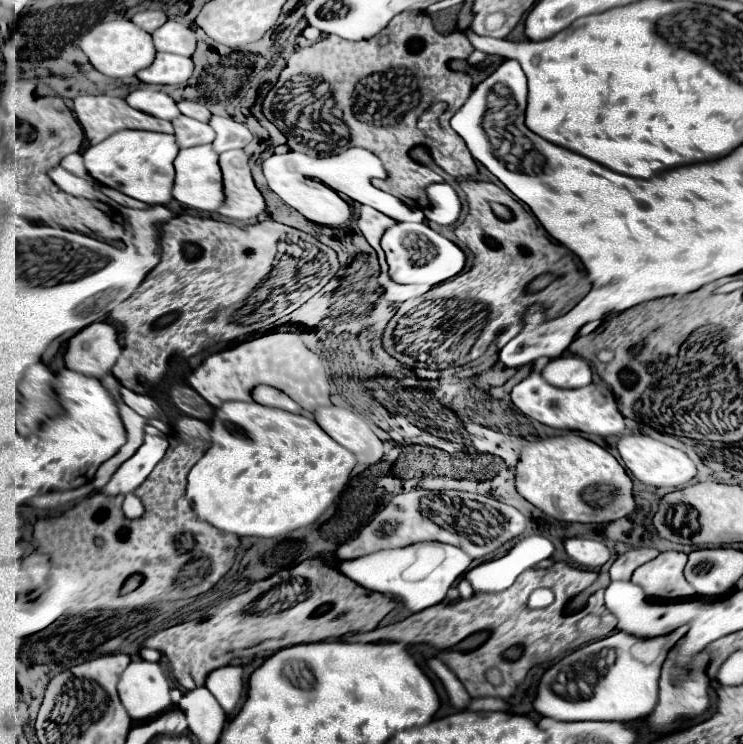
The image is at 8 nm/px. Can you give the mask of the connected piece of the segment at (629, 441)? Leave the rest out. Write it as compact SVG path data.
M641 434L639 436L621 436L617 442L617 450L619 450L625 466L631 470L631 474L647 486L655 486L655 488L663 486L663 488L679 490L679 488L685 488L697 474L695 464L687 458L687 454L683 454L681 450L671 448L659 440L653 440L649 436L641 436Z

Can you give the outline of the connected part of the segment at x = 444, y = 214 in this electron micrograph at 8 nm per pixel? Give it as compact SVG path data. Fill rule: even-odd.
M441 182L441 184L429 184L425 188L429 206L423 210L427 222L435 222L439 226L449 226L459 218L461 212L461 202L455 194L455 190Z

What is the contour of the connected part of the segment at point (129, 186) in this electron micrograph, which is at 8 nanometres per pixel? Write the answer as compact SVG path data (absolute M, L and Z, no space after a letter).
M119 130L103 142L89 146L83 152L83 162L93 180L103 186L115 188L131 198L137 198L149 206L165 206L171 202L173 188L173 160L179 148L173 134L157 134L143 130Z

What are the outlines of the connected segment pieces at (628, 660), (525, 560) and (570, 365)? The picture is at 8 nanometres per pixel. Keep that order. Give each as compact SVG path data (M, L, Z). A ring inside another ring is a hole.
M615 632L599 642L587 644L581 650L571 652L569 656L565 656L563 660L559 660L557 664L553 664L541 678L539 682L539 690L537 690L537 698L533 702L535 710L541 716L547 718L557 718L557 720L567 720L567 722L575 722L575 720L601 720L601 722L635 722L641 720L643 716L647 716L655 704L657 704L657 682L659 682L659 672L661 672L661 664L663 660L645 664L639 662L631 656L629 652L629 634L627 632ZM603 648L615 648L617 650L617 660L615 664L605 672L605 676L593 686L593 694L585 700L577 698L575 694L557 694L555 692L555 678L557 678L557 666L559 668L567 668L573 662L579 662L583 658L583 650L603 650Z
M543 536L521 538L503 558L483 562L465 576L475 592L499 592L509 588L515 578L553 554L553 544Z
M561 356L547 364L543 378L557 388L581 388L591 384L591 366L581 356Z

